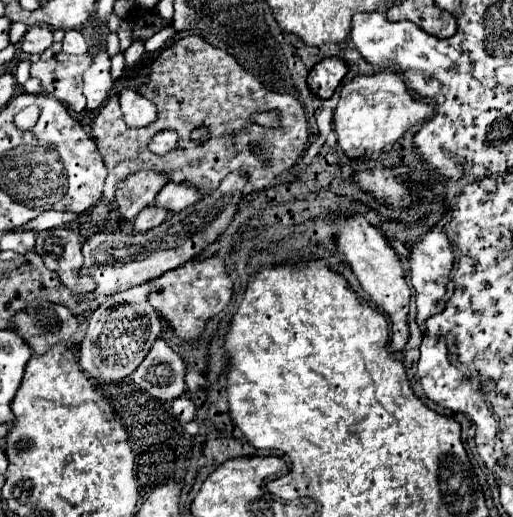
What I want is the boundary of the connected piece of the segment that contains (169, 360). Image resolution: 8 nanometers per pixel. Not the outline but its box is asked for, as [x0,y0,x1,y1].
[133,339,185,401]

